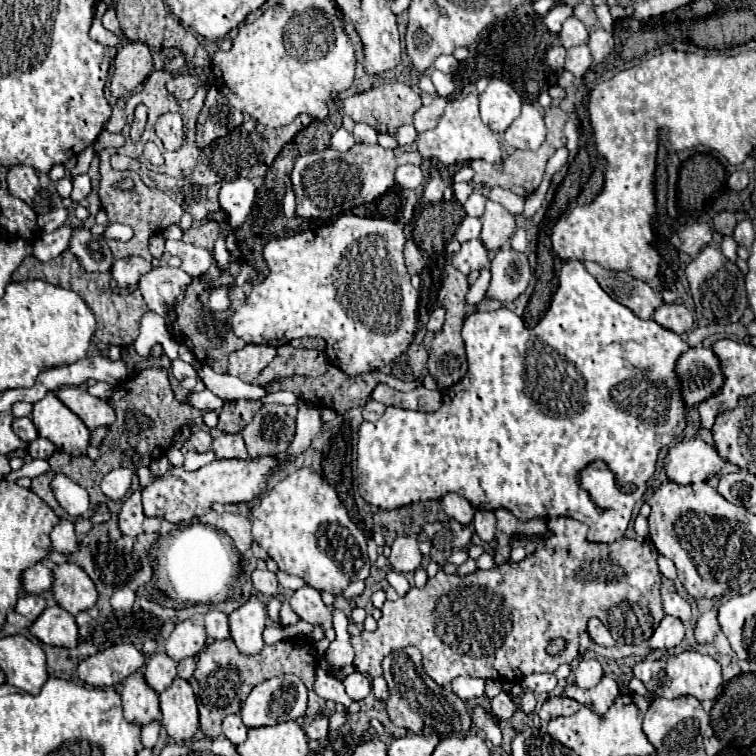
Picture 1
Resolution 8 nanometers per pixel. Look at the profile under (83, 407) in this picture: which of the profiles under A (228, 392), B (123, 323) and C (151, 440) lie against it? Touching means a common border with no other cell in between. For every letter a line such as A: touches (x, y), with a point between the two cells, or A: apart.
A: apart
B: apart
C: touches (114, 413)

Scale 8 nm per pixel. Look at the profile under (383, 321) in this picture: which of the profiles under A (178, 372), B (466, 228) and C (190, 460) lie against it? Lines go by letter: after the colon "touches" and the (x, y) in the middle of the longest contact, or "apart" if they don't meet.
A: apart
B: apart
C: apart

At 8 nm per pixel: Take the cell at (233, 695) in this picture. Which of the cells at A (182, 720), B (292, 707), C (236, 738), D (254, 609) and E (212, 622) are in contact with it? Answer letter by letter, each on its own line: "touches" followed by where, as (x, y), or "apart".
A: touches (196, 702)
B: touches (280, 675)
C: touches (223, 720)
D: touches (243, 653)
E: touches (220, 640)

